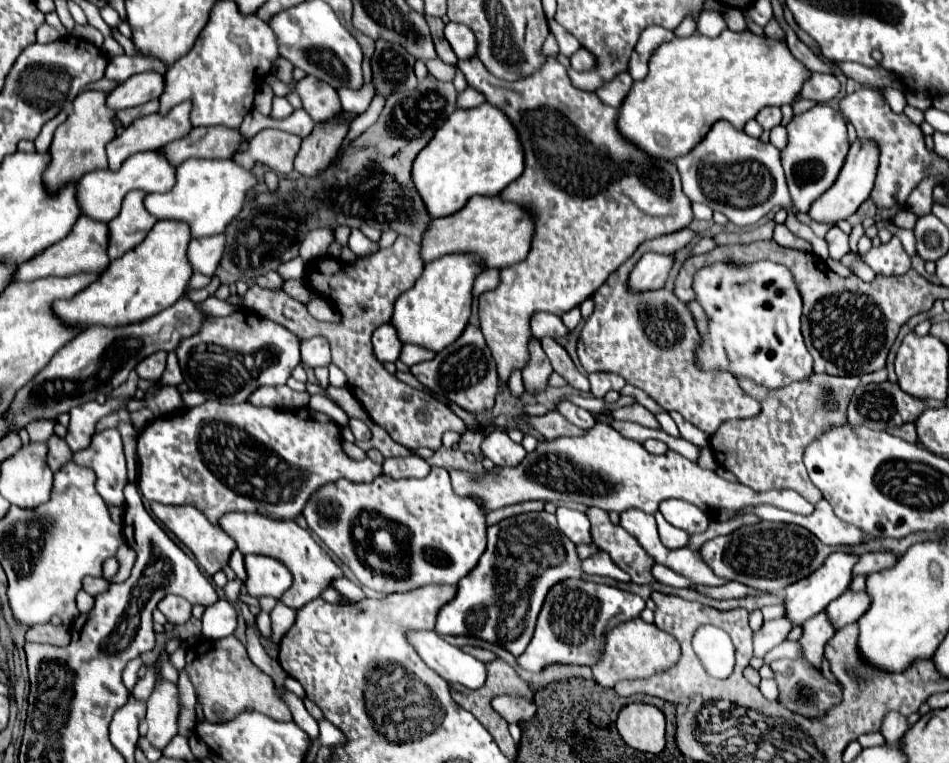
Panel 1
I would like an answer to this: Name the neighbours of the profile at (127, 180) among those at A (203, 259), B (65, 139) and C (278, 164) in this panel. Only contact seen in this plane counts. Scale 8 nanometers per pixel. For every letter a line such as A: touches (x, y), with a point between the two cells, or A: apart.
A: apart
B: touches (89, 172)
C: apart

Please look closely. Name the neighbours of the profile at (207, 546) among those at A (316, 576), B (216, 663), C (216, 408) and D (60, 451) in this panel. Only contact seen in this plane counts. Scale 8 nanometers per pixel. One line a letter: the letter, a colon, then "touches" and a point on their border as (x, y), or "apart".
A: touches (228, 534)
B: apart
C: touches (187, 504)
D: apart

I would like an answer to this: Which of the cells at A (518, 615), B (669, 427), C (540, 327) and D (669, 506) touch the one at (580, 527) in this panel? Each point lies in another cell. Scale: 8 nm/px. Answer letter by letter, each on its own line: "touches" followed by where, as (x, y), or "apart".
A: touches (563, 533)
B: apart
C: apart
D: apart

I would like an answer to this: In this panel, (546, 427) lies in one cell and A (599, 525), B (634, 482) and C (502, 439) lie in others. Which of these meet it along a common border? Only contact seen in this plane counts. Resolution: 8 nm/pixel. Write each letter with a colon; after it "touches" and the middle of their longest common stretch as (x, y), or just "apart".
A: apart
B: touches (567, 436)
C: apart

